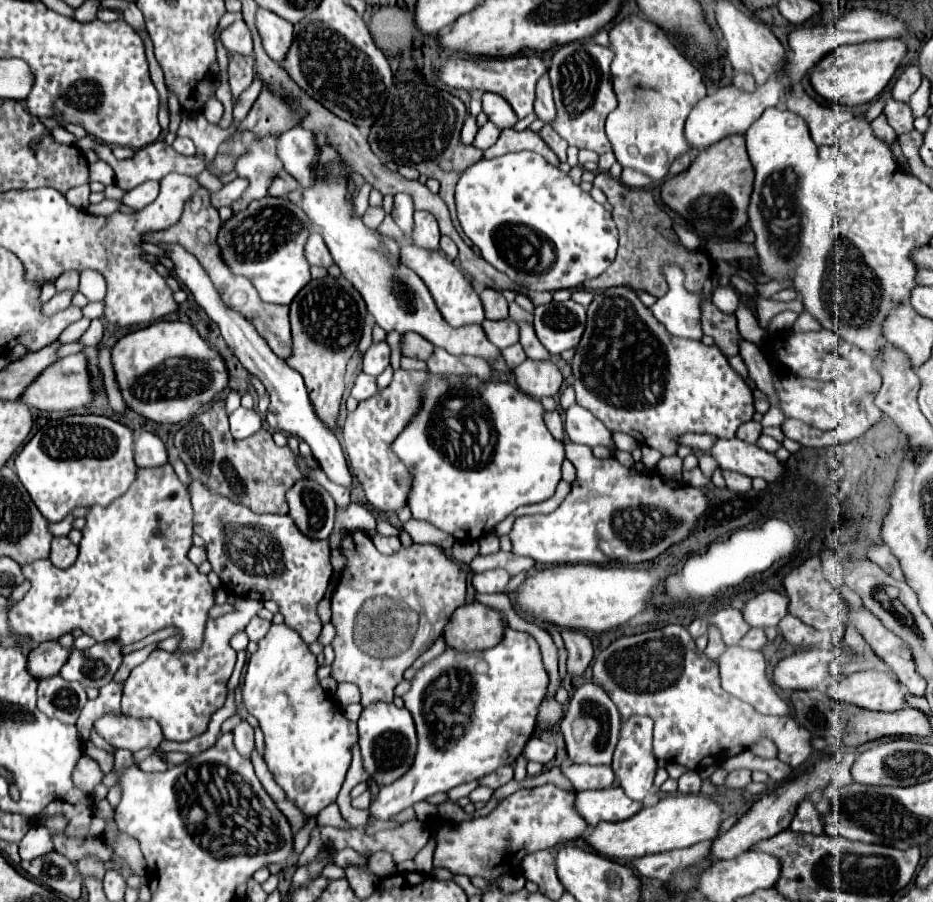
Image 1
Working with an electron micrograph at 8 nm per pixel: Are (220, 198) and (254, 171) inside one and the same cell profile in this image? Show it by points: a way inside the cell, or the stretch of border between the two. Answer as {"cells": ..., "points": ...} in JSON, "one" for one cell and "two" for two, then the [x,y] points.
{"cells":"two","points":[[230,206],[235,201],[240,200],[249,188],[249,180],[238,176]]}

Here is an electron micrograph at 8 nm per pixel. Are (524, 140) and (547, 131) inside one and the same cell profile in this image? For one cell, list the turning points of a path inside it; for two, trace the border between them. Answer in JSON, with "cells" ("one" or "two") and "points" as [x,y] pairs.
{"cells":"two","points":[[538,133],[541,136],[541,139],[543,139],[543,141],[555,152],[555,155],[557,155],[560,163]]}

